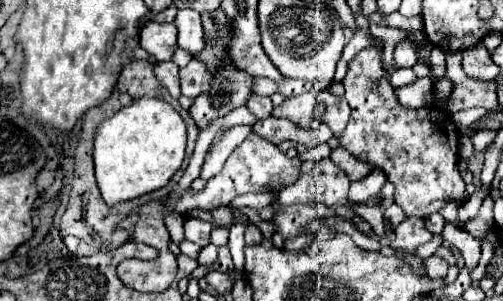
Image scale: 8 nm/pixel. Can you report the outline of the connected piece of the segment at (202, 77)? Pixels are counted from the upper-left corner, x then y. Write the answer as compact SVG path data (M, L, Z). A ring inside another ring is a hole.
M191 59L187 67L179 71L181 75L181 93L185 97L197 97L209 89L211 83L211 71L197 59Z

